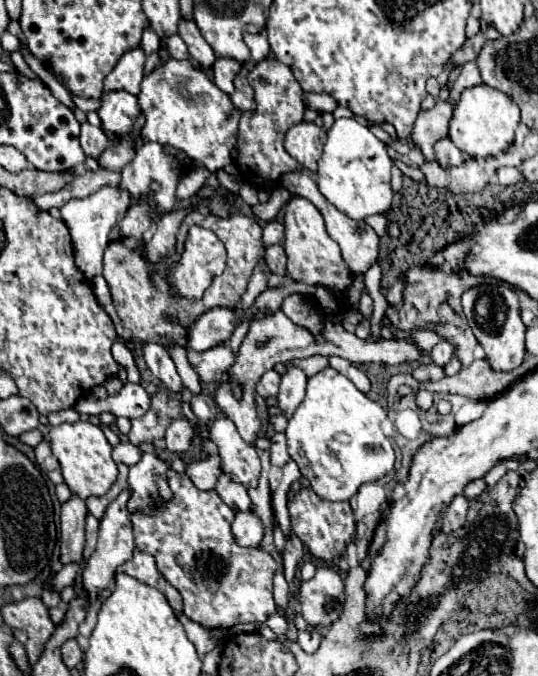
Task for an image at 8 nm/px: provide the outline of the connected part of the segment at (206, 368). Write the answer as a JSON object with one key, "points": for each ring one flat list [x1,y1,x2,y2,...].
{"points":[[218,345,218,347,212,347,202,353,202,361,196,365,194,371,198,373,200,381,204,381,204,383,220,383,220,379,232,367,232,361,234,361,232,349]]}

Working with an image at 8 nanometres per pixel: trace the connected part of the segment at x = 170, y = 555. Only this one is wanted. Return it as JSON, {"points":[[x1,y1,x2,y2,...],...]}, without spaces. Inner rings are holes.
{"points":[[168,469,168,487,172,489,172,501,164,505,164,509,156,509,156,513,132,513,136,547,140,551,152,553,156,557,158,571,166,581,170,581,184,599,184,613,212,629,212,627,232,627,238,623,264,623,272,613,276,613,276,603,272,597,272,577,280,569,280,565,272,559,270,553,262,549,244,549,240,547,232,533,230,521,234,519,234,511,224,505,216,491,200,491,186,473,176,473]]}

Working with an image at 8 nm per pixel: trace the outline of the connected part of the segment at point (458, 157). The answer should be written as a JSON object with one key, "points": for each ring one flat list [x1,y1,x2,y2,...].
{"points":[[446,137,446,139,440,139,436,145,434,145,434,153,436,153,436,159,440,165,444,167,452,167,452,165,460,165,466,157,464,153]]}

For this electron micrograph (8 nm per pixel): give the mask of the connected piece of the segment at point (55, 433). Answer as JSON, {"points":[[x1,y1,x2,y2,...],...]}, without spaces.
{"points":[[62,423,58,427,48,425,48,439,52,441,52,453,60,461,64,481,68,483,70,491,80,495,82,499,90,495,104,495,118,477,116,463,112,459,112,445,108,443,106,435,100,427,92,423]]}

